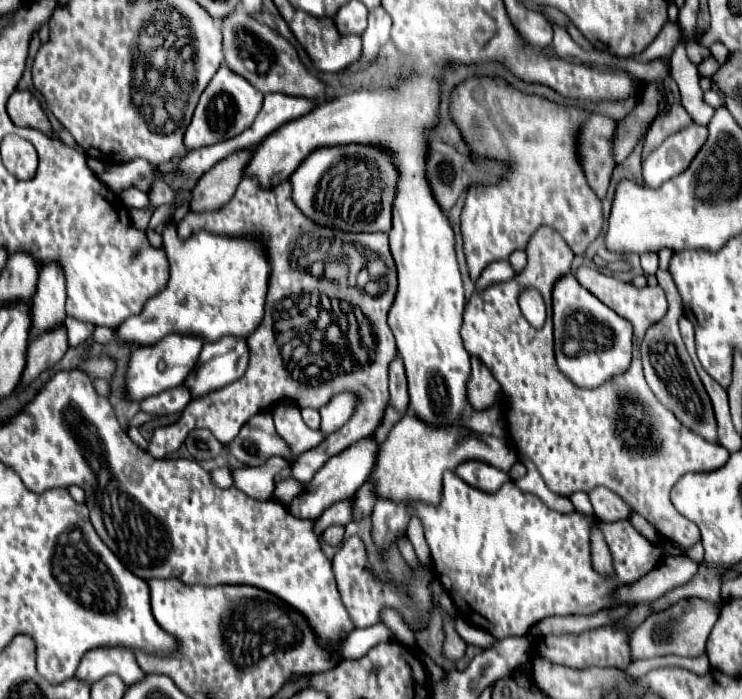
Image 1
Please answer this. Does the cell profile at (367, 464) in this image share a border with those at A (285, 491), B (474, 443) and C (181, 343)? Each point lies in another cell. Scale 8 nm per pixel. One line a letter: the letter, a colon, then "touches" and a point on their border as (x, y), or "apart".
A: touches (298, 495)
B: touches (376, 461)
C: apart

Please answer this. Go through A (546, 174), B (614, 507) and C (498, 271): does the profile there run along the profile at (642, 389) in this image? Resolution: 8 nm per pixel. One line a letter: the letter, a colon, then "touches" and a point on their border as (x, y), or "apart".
A: touches (557, 232)
B: touches (614, 493)
C: touches (497, 282)

